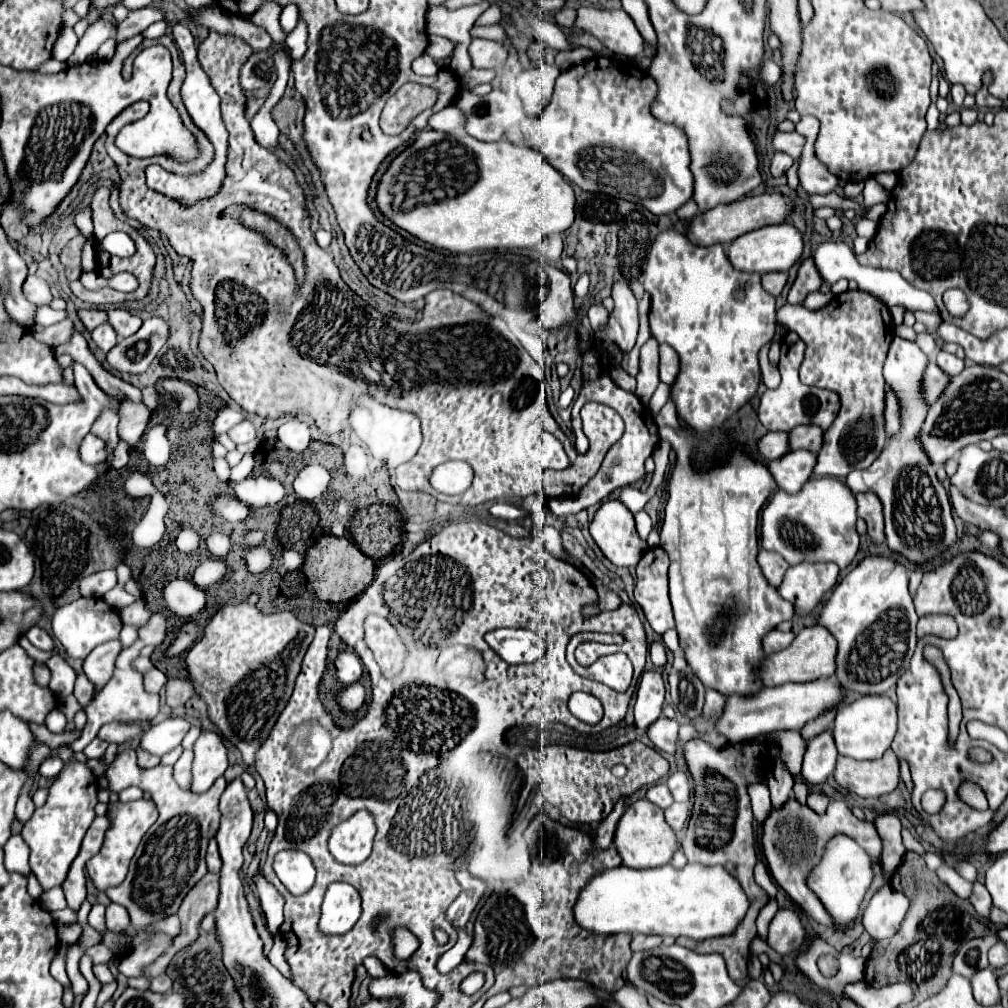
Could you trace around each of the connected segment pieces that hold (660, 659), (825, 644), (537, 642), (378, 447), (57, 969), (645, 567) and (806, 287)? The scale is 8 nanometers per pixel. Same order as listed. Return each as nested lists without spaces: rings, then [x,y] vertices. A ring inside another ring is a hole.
[[[651,643],[651,661],[657,665],[657,667],[665,667],[665,661],[667,661],[667,657],[665,657],[665,647],[661,645],[661,643]]]
[[[821,625],[803,627],[795,635],[789,647],[785,647],[783,651],[777,651],[775,655],[763,657],[761,667],[757,667],[757,677],[761,677],[761,683],[765,683],[765,687],[775,687],[781,683],[809,683],[813,679],[817,681],[823,677],[831,677],[835,653],[837,653],[837,641],[833,639],[833,635],[829,635],[825,627]]]
[[[495,629],[495,631],[489,631],[485,635],[485,641],[509,665],[535,663],[537,659],[541,659],[545,655],[545,641],[537,633],[533,633],[529,629]]]
[[[359,395],[351,403],[351,413],[349,413],[349,425],[353,431],[359,435],[359,439],[367,441],[369,449],[373,451],[375,459],[387,463],[387,467],[393,471],[401,463],[409,461],[421,445],[421,429],[419,429],[419,419],[413,413],[391,409],[377,399],[369,395]]]
[[[63,949],[57,953],[55,961],[51,963],[51,975],[53,975],[65,989],[71,989],[71,981],[69,981],[67,973],[65,973],[65,951],[63,951]]]
[[[661,547],[647,549],[637,565],[634,598],[655,633],[665,633],[675,627],[667,587],[667,569],[669,557]]]
[[[807,257],[799,265],[797,279],[791,285],[791,291],[789,291],[789,297],[787,299],[789,299],[789,303],[799,305],[807,293],[817,291],[821,285],[823,285],[823,277],[819,275],[817,265],[815,265],[815,261],[811,257]]]

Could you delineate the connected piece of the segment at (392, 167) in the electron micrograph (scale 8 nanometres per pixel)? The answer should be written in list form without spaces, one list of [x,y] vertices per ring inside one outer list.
[[[515,117],[513,127],[509,127],[504,135],[508,138],[513,136],[513,140],[518,138],[518,145],[514,141],[485,143],[465,133],[443,133],[433,129],[417,131],[415,141],[395,155],[383,171],[375,193],[377,209],[391,223],[419,241],[451,253],[471,253],[481,249],[531,249],[545,235],[563,233],[575,219],[573,187],[537,149],[523,144],[521,125],[523,117]]]

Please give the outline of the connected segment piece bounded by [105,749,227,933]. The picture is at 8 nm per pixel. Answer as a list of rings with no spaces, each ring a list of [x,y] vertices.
[[[123,749],[121,753],[117,753],[115,761],[107,769],[107,779],[111,785],[111,791],[115,793],[131,785],[137,785],[149,791],[151,799],[159,809],[159,819],[143,835],[137,855],[129,865],[129,873],[125,881],[105,891],[113,903],[119,903],[129,911],[133,931],[143,933],[155,921],[161,921],[173,915],[179,909],[185,895],[191,891],[191,887],[195,887],[195,883],[207,873],[205,849],[209,839],[215,837],[219,829],[217,805],[227,783],[221,777],[205,793],[187,793],[179,789],[179,785],[171,777],[171,767],[157,765],[153,769],[141,769],[137,765],[135,749]]]

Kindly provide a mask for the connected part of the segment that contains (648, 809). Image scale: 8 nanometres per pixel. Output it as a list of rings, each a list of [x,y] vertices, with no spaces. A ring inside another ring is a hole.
[[[639,799],[627,807],[627,811],[617,823],[613,843],[617,847],[617,853],[621,855],[623,865],[631,869],[651,869],[667,865],[677,849],[675,833],[665,823],[663,811],[659,807],[653,807],[653,803],[649,803],[647,799]]]

